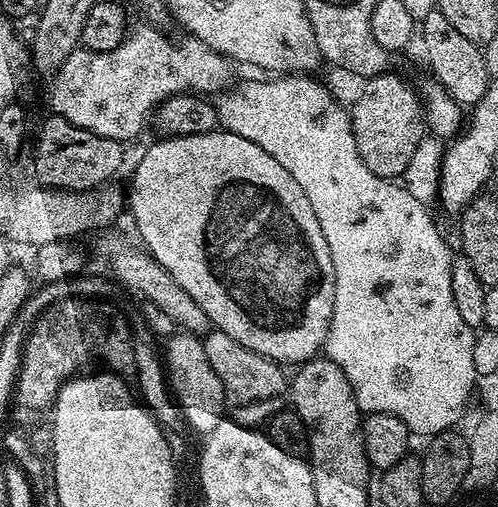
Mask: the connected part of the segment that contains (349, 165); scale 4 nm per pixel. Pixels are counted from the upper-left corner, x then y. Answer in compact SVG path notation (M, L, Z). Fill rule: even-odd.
M307 73L286 74L283 76L269 77L269 82L244 82L240 87L237 85L231 91L232 98L224 96L215 103L219 129L229 130L234 136L242 136L242 140L250 140L250 144L258 144L262 152L270 152L294 180L298 180L302 192L306 192L306 200L310 200L310 208L314 208L314 216L318 216L318 225L322 228L322 236L326 236L326 248L330 248L330 260L334 260L334 312L332 323L328 329L328 335L324 341L323 353L350 380L350 388L358 408L365 415L389 414L398 416L402 424L413 435L428 434L435 436L451 430L457 424L456 421L464 414L468 406L468 397L476 386L478 375L474 368L474 340L476 334L473 327L467 326L458 316L458 307L454 304L454 292L450 292L450 268L454 251L448 247L446 239L440 235L434 219L428 215L429 207L410 196L410 192L404 189L403 185L387 178L379 178L366 164L362 164L362 156L358 156L358 148L354 144L354 132L352 131L352 119L349 111L344 110L336 103L336 98L316 79L316 76L309 76Z

